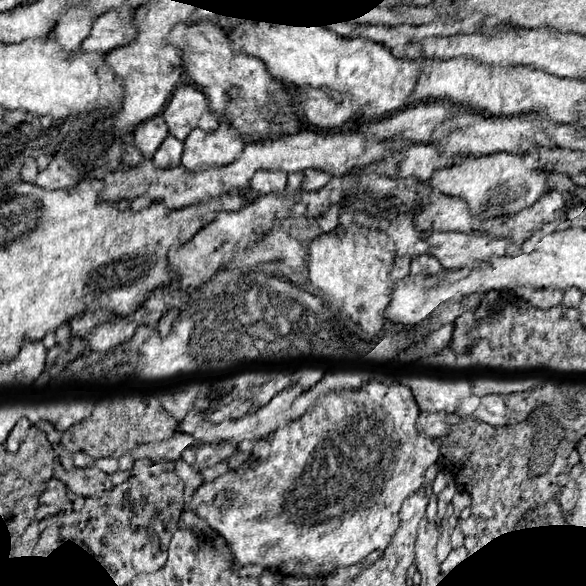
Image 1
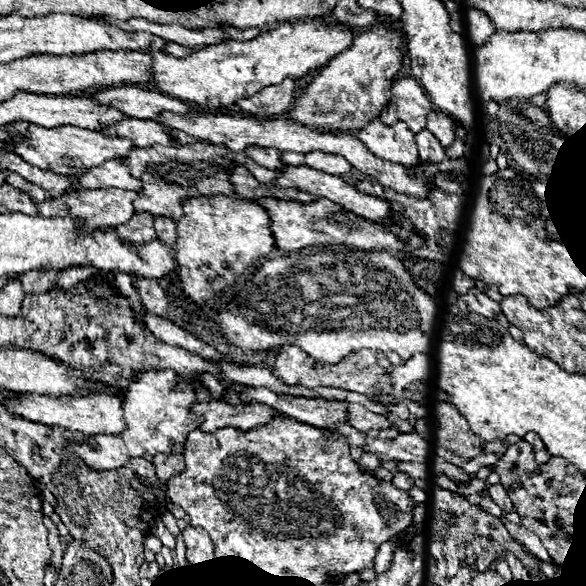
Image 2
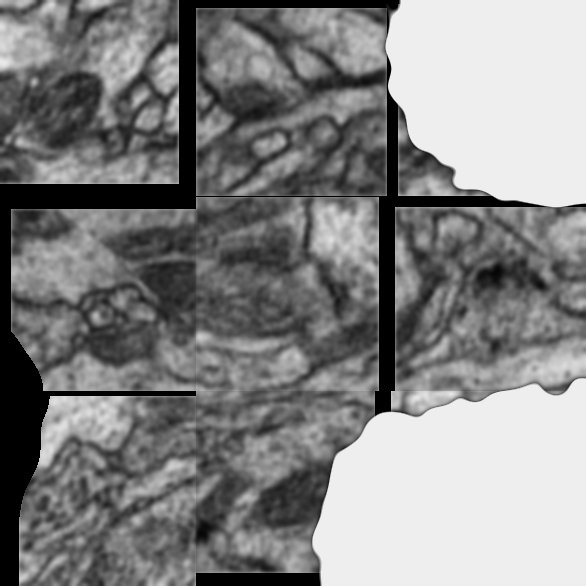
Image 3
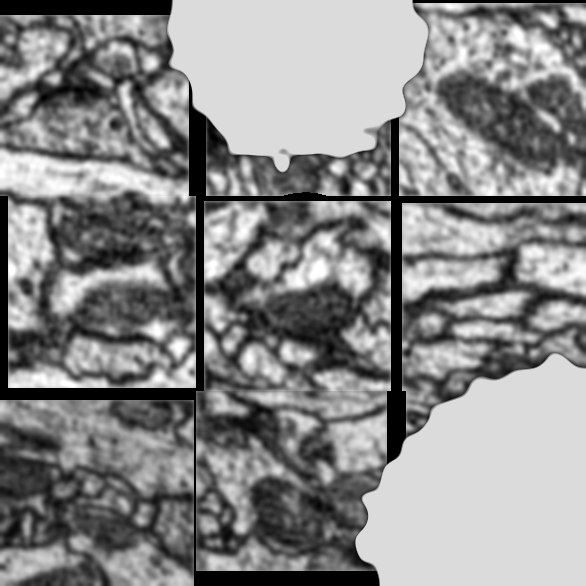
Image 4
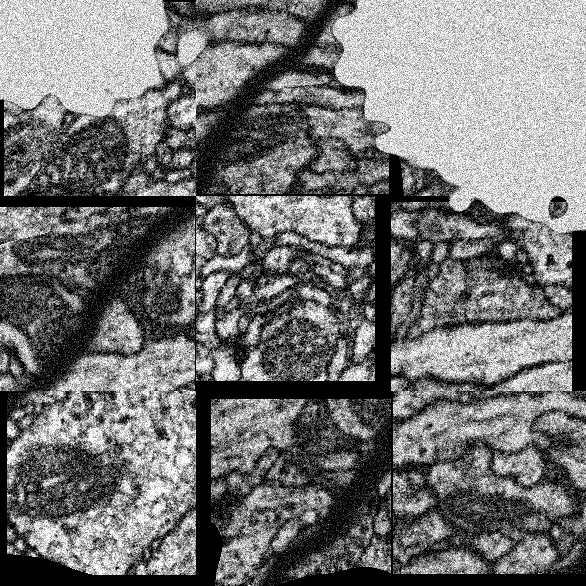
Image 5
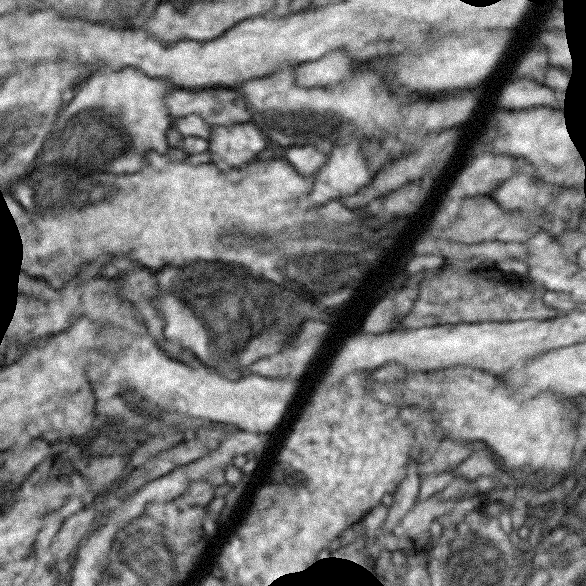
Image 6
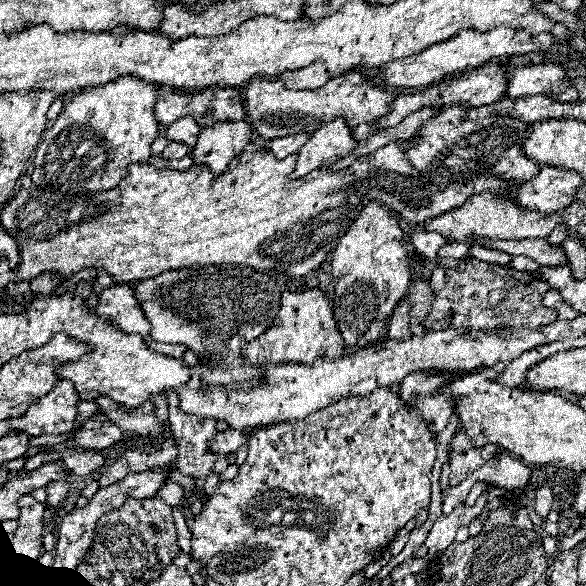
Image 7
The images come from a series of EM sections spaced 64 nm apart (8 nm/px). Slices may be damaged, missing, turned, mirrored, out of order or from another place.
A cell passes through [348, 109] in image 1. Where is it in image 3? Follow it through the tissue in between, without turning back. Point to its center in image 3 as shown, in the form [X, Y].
[311, 68]

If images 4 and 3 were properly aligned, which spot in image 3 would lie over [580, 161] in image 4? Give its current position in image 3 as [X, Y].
[217, 524]

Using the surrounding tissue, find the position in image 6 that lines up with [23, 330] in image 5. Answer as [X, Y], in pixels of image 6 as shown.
[203, 317]

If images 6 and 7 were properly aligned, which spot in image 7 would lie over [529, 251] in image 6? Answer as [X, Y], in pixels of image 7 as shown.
[542, 248]

